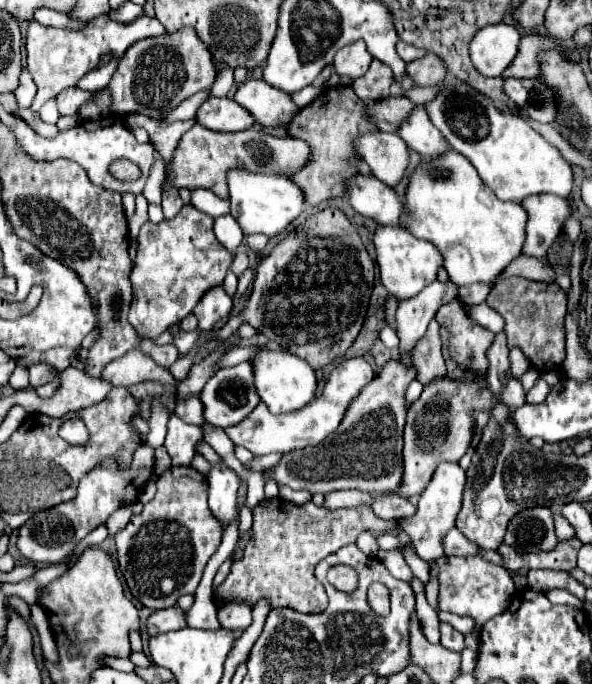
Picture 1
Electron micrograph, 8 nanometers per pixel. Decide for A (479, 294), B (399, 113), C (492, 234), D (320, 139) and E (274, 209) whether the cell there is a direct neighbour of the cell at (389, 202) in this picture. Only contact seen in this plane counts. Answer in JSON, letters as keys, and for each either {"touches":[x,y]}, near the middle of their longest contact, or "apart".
{"A":"apart","B":"apart","C":{"touches":[404,213]},"D":{"touches":[347,182]},"E":"apart"}

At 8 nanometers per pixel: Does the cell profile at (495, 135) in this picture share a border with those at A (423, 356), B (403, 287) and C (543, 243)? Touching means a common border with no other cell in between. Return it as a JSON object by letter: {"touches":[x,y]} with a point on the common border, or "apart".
{"A":"apart","B":"apart","C":{"touches":[543,193]}}

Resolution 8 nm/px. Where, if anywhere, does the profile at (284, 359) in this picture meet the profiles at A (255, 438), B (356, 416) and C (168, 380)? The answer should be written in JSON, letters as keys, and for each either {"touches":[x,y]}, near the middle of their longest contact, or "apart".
{"A":{"touches":[285,412]},"B":"apart","C":"apart"}

